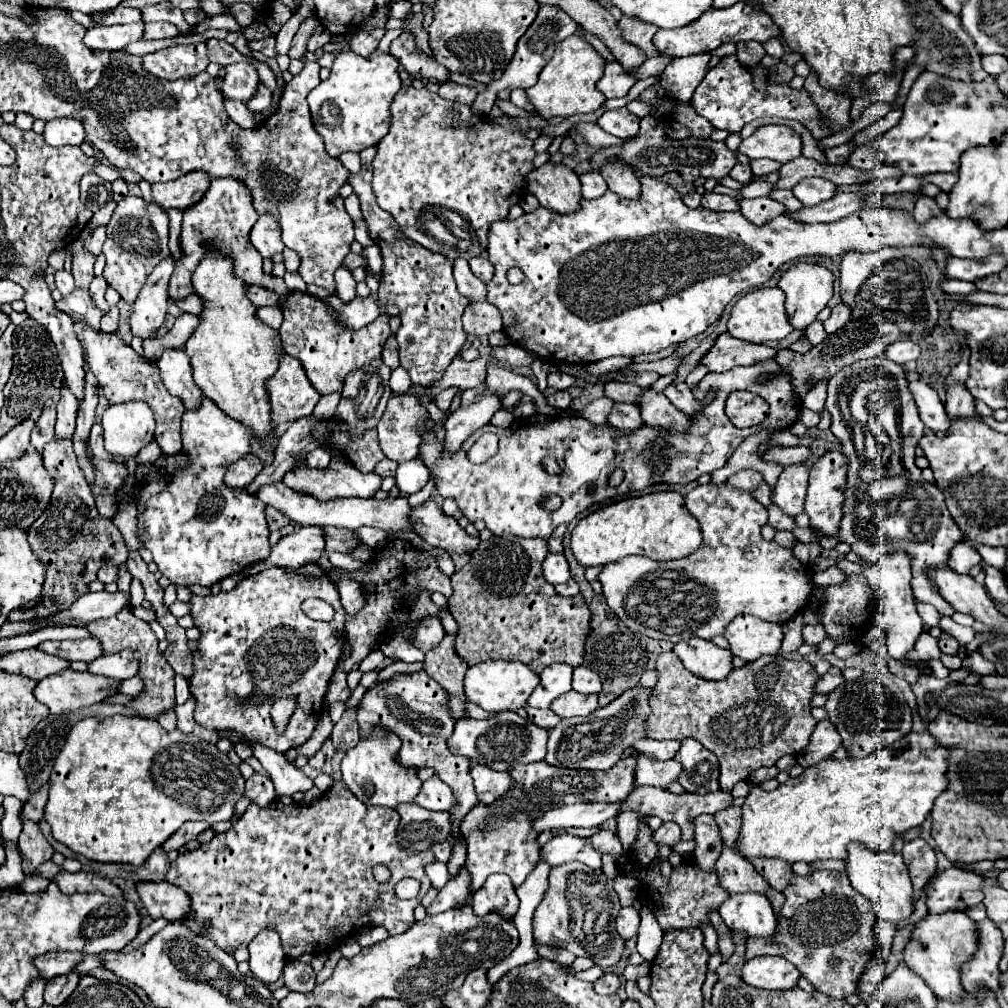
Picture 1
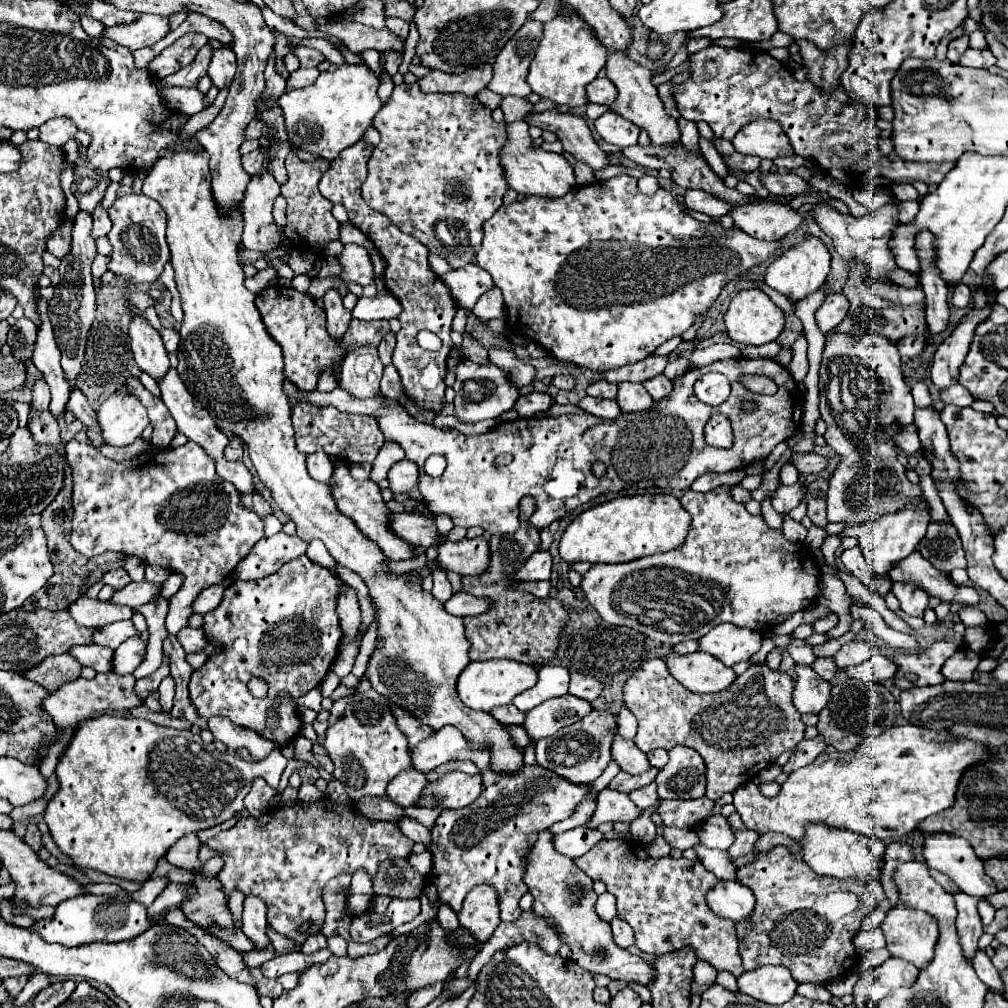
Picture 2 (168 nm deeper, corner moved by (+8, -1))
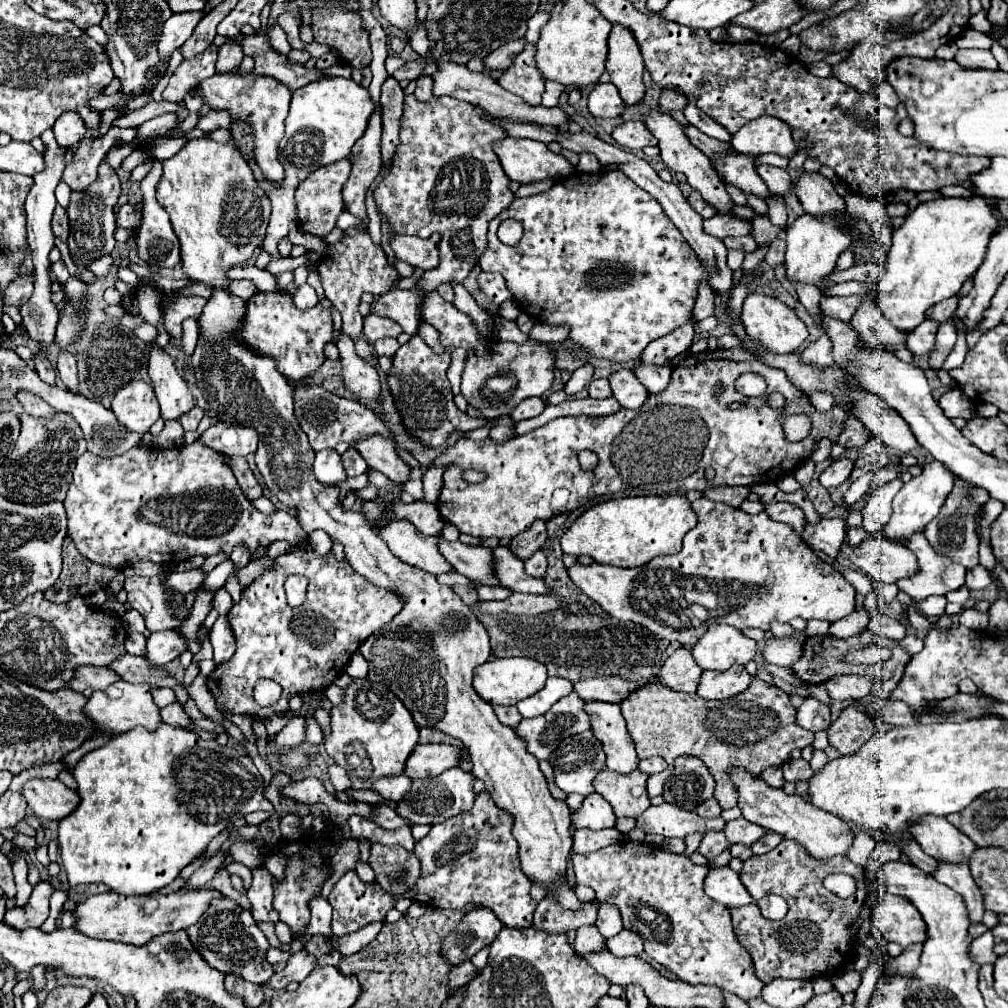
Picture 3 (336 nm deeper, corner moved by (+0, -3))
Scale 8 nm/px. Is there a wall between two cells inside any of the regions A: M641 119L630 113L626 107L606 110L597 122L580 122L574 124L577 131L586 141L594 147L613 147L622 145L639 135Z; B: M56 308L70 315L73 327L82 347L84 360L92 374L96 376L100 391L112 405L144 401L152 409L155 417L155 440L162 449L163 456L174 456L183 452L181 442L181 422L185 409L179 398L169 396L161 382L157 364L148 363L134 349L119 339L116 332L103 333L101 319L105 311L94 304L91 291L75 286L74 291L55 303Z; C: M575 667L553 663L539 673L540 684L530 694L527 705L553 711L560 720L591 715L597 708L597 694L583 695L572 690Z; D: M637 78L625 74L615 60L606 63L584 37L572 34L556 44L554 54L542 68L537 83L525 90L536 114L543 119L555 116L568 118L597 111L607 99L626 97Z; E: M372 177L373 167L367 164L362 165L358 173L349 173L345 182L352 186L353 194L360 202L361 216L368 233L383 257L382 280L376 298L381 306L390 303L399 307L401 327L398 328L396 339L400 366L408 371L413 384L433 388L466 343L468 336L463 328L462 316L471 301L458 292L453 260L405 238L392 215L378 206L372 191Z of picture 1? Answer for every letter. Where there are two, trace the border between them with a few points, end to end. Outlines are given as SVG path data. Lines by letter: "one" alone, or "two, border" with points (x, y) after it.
A: two, border (596, 123), (614, 136), (624, 139), (631, 138)
B: two, border (73, 322), (79, 321), (94, 330), (101, 330)
C: two, border (571, 690), (560, 694), (549, 704), (549, 707)
D: two, border (606, 63), (602, 75), (595, 84), (597, 90), (606, 99)
E: one

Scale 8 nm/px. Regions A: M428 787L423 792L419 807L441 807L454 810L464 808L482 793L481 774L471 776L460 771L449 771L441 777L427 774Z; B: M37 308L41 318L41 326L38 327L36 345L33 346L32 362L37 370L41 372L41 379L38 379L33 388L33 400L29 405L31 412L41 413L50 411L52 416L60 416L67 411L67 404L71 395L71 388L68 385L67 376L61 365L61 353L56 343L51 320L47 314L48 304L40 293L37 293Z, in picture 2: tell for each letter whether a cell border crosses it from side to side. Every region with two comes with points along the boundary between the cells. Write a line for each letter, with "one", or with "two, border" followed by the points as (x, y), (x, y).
A: one
B: two, border (42, 377), (50, 392), (49, 410)

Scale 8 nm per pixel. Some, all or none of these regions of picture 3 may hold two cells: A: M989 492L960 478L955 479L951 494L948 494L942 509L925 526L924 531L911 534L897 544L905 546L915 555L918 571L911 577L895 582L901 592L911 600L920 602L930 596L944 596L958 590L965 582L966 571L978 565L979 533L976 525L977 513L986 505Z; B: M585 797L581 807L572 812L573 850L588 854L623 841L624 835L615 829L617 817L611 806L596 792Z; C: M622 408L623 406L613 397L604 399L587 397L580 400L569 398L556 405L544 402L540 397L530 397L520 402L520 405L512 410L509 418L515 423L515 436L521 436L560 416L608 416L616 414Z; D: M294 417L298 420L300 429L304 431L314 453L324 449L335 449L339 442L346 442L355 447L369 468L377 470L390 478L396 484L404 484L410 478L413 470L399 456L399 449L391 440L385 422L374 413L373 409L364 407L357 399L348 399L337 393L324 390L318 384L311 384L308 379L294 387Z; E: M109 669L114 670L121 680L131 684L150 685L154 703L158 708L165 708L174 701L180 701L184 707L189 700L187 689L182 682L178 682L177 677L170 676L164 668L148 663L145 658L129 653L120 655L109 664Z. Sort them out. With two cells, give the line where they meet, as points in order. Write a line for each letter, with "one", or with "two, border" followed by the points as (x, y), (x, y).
A: two, border (922, 532), (927, 542), (936, 551), (967, 568)
B: two, border (574, 829), (579, 827), (614, 829)
C: two, border (547, 403), (538, 415), (521, 419), (515, 423)
D: two, border (390, 440), (376, 432), (372, 436), (364, 437), (354, 446)
E: two, border (152, 688), (159, 686), (169, 687), (174, 692), (177, 700)

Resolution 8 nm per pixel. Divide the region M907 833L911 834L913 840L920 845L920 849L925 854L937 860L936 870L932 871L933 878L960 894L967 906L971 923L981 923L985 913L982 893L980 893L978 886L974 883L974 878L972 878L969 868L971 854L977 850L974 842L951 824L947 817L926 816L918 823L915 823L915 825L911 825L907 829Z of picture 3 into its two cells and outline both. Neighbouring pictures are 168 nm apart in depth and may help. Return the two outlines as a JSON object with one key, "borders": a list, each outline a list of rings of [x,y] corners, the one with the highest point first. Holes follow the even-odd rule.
{"borders":[[[[926,816],[918,823],[915,823],[915,825],[911,825],[907,829],[907,833],[911,834],[913,840],[920,845],[920,849],[925,854],[932,856],[937,861],[954,862],[957,864],[969,863],[971,854],[977,850],[974,842],[951,824],[947,817]]],[[[937,861],[936,870],[932,871],[932,876],[941,884],[945,884],[960,894],[967,906],[971,923],[981,923],[985,913],[982,893],[974,883],[969,863]]]]}

